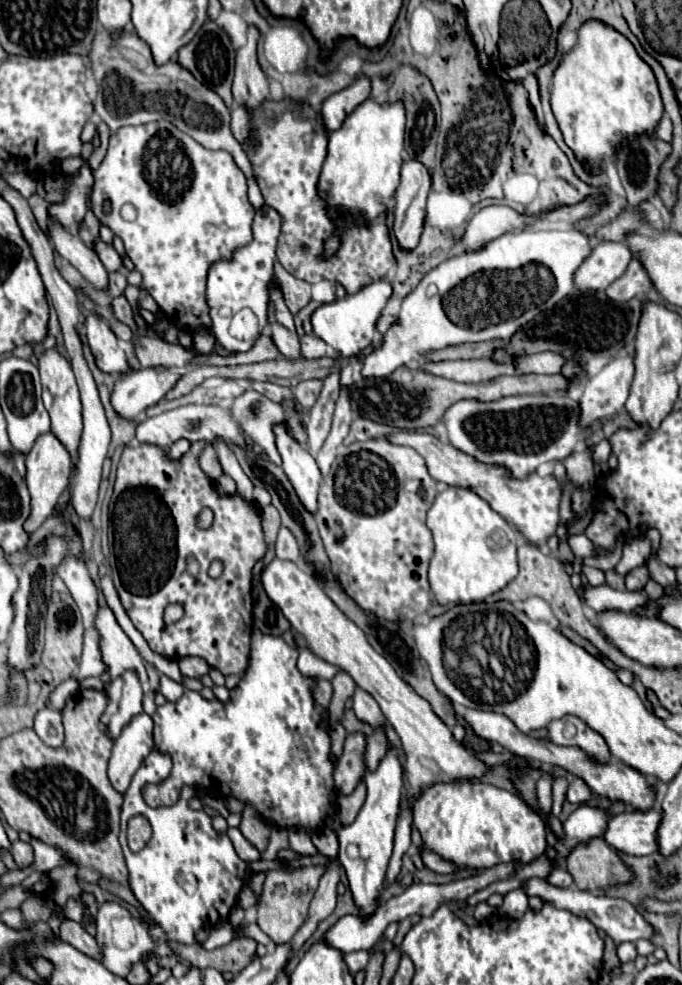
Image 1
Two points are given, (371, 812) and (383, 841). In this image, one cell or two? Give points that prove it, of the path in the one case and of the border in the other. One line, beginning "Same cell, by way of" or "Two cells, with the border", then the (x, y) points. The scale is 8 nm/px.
Same cell, by way of (387, 837)

